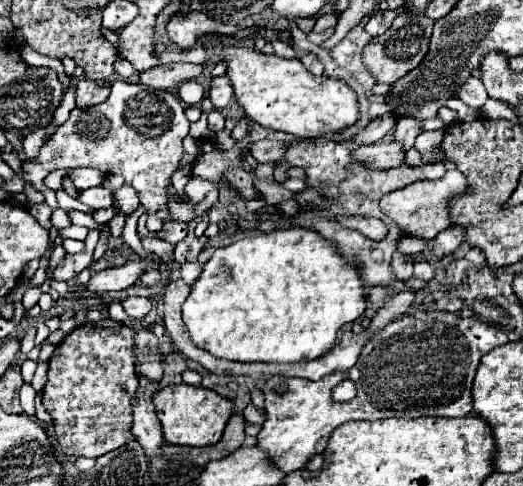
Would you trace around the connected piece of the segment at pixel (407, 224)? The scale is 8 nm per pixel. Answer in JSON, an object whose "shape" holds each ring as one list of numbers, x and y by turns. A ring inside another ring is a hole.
{"shape":[[449,170,439,180,413,182,409,186,403,186,401,190,393,190,393,192,385,194,385,198,381,198,381,212,385,216,389,216,393,222,397,222,397,226,401,226,405,236,431,240,449,226,449,210,447,210,449,198,455,194,461,194,465,190,467,190,465,176,459,170]]}

